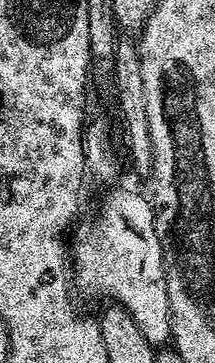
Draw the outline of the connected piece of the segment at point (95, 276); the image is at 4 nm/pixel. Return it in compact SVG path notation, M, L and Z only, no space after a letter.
M114 191L103 201L102 212L95 219L86 219L80 223L72 231L72 279L77 290L82 290L86 295L107 295L107 300L122 306L131 314L148 342L155 345L169 344L171 338L168 285L160 237L156 237L153 202L147 196L145 199L134 191Z

